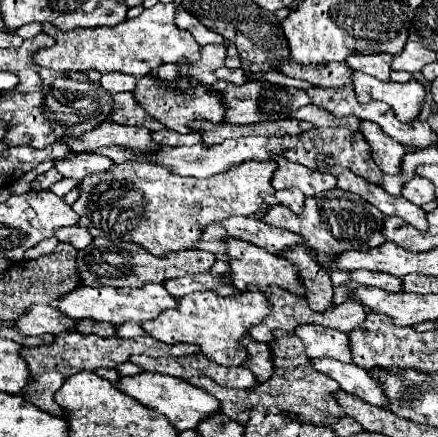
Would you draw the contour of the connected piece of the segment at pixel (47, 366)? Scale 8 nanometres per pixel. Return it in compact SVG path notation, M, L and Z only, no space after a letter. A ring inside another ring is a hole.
M63 332L55 336L53 344L47 346L37 346L37 348L23 348L23 358L27 360L31 372L35 374L33 384L25 386L25 392L21 392L21 396L25 396L25 400L29 400L31 404L35 404L37 408L53 414L53 416L65 416L67 410L61 408L55 402L55 392L61 388L61 384L71 376L77 374L81 370L97 370L97 368L115 368L117 364L125 364L133 354L145 354L145 356L153 356L153 358L161 358L161 356L189 356L189 354L199 354L201 350L195 348L193 344L163 344L151 336L141 336L141 338L101 338L97 334L81 334L81 332Z

